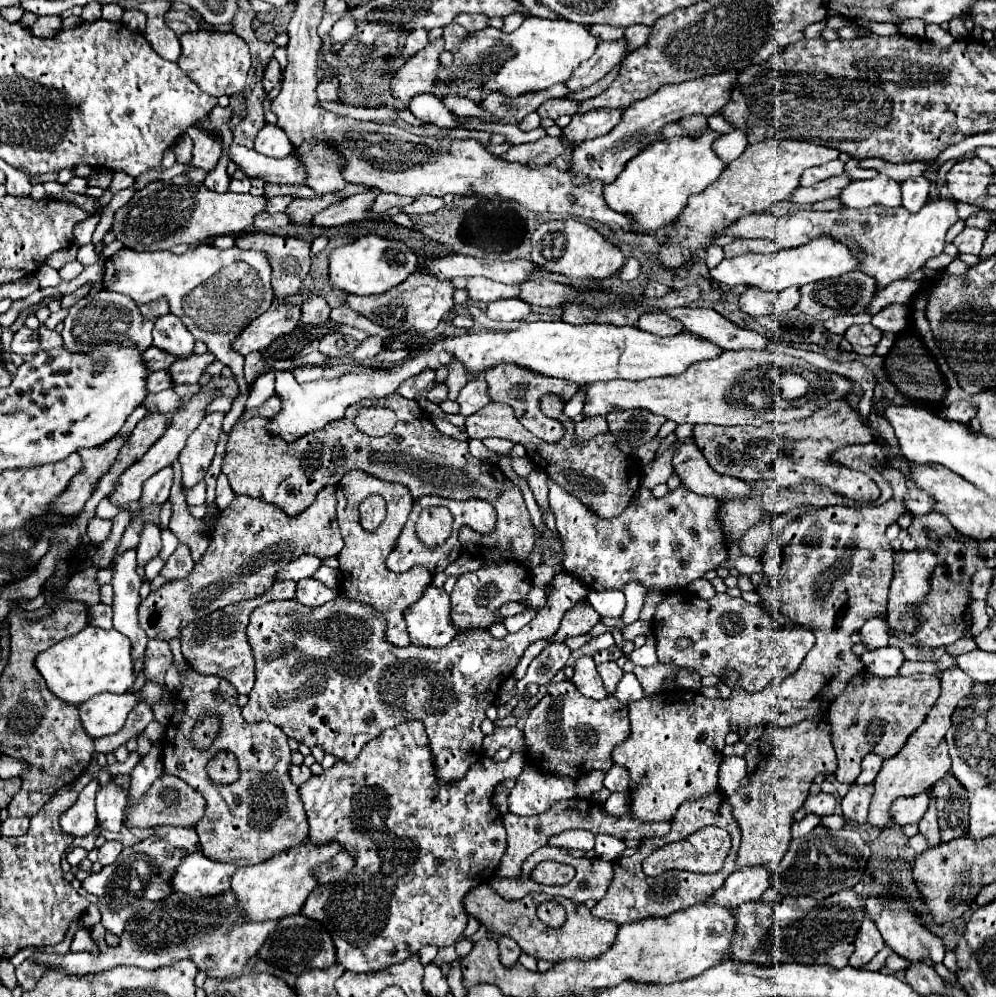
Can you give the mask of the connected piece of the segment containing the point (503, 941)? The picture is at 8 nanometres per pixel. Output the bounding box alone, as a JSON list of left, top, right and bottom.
[497,936,521,968]

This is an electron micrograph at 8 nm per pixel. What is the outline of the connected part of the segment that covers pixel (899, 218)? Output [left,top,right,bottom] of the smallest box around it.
[721,200,959,290]

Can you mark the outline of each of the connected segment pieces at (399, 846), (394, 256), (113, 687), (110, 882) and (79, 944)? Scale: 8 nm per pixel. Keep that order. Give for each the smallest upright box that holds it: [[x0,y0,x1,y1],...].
[[299,722,523,974],[329,236,417,294],[35,626,135,704],[83,838,185,936],[71,926,93,950]]

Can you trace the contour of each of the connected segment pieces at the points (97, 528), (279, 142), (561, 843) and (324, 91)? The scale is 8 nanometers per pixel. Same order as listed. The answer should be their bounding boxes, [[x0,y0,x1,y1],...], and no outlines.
[[87,518,111,544],[255,124,293,158],[547,830,595,852],[317,76,340,103]]

